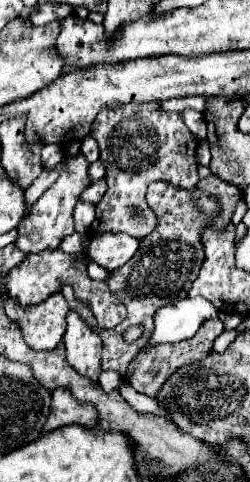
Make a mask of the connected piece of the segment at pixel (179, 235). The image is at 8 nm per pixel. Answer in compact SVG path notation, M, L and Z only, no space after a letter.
M155 182L149 184L147 190L147 204L157 216L157 228L151 232L151 236L145 236L139 240L139 250L135 256L115 272L111 272L111 278L107 280L111 292L117 292L117 296L127 304L127 318L117 324L111 330L101 330L99 336L103 340L103 370L115 370L121 376L125 374L127 364L135 356L135 346L127 344L123 340L123 332L129 326L141 324L145 332L153 332L153 316L161 306L167 306L175 300L183 300L197 278L201 264L205 260L201 234L205 224L209 224L203 214L191 204L191 192L183 188L171 188L171 184Z

